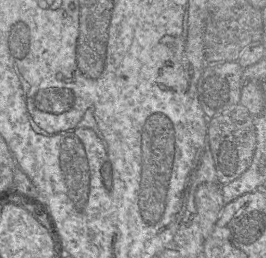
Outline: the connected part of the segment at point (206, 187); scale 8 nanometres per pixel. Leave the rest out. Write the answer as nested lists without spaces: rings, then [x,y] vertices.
[[[218,182],[201,184],[195,194],[195,204],[199,216],[200,228],[206,240],[217,222],[225,205],[222,195],[222,185]]]

